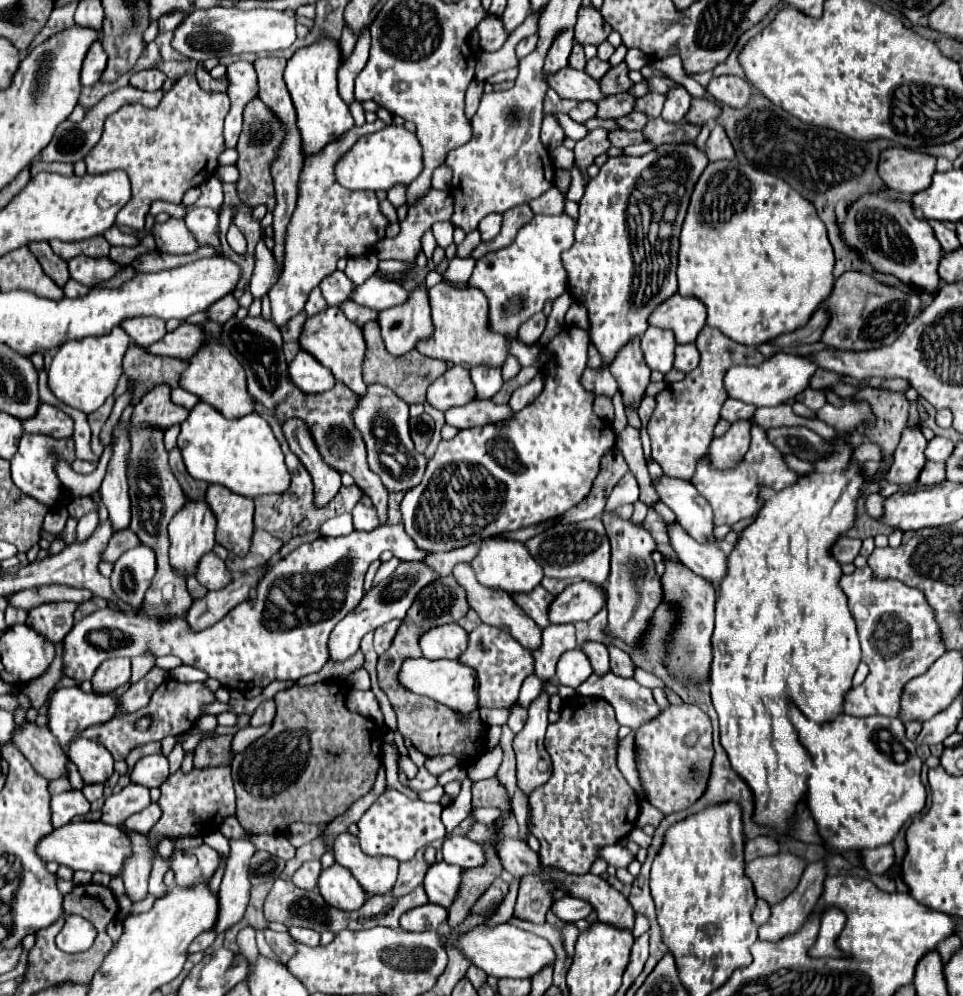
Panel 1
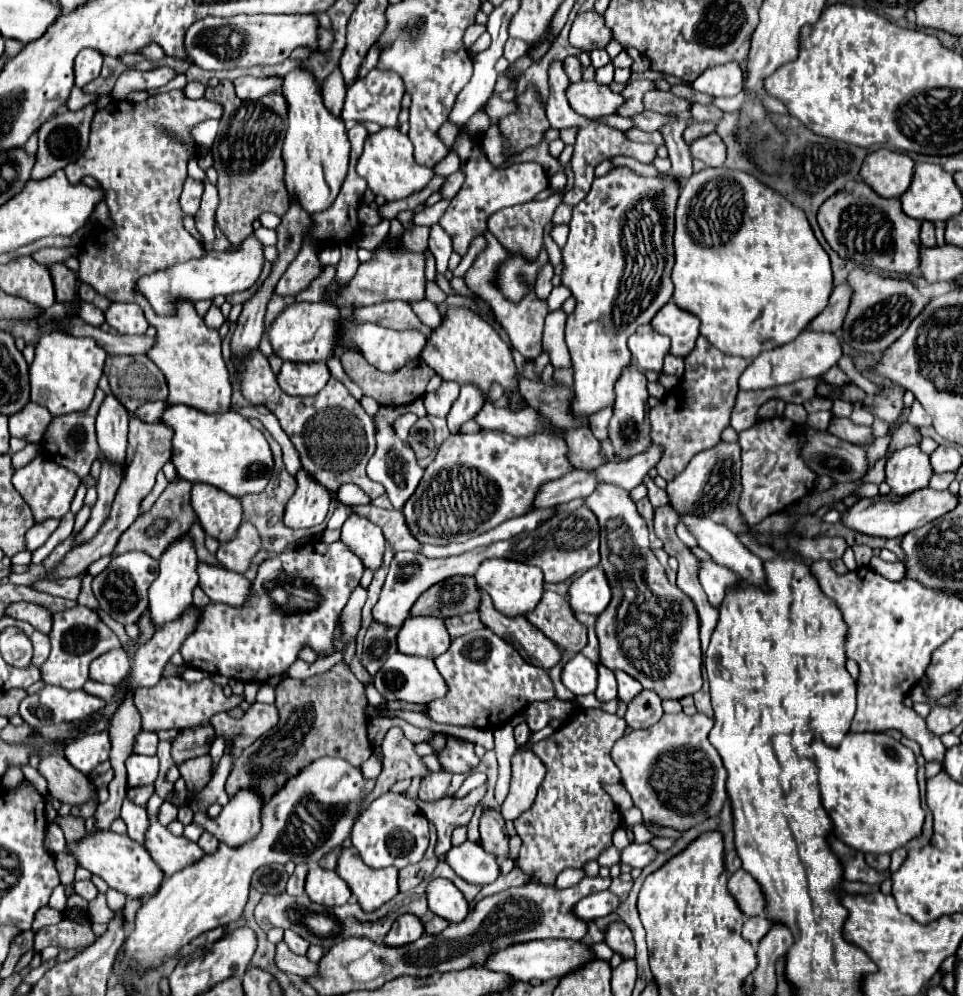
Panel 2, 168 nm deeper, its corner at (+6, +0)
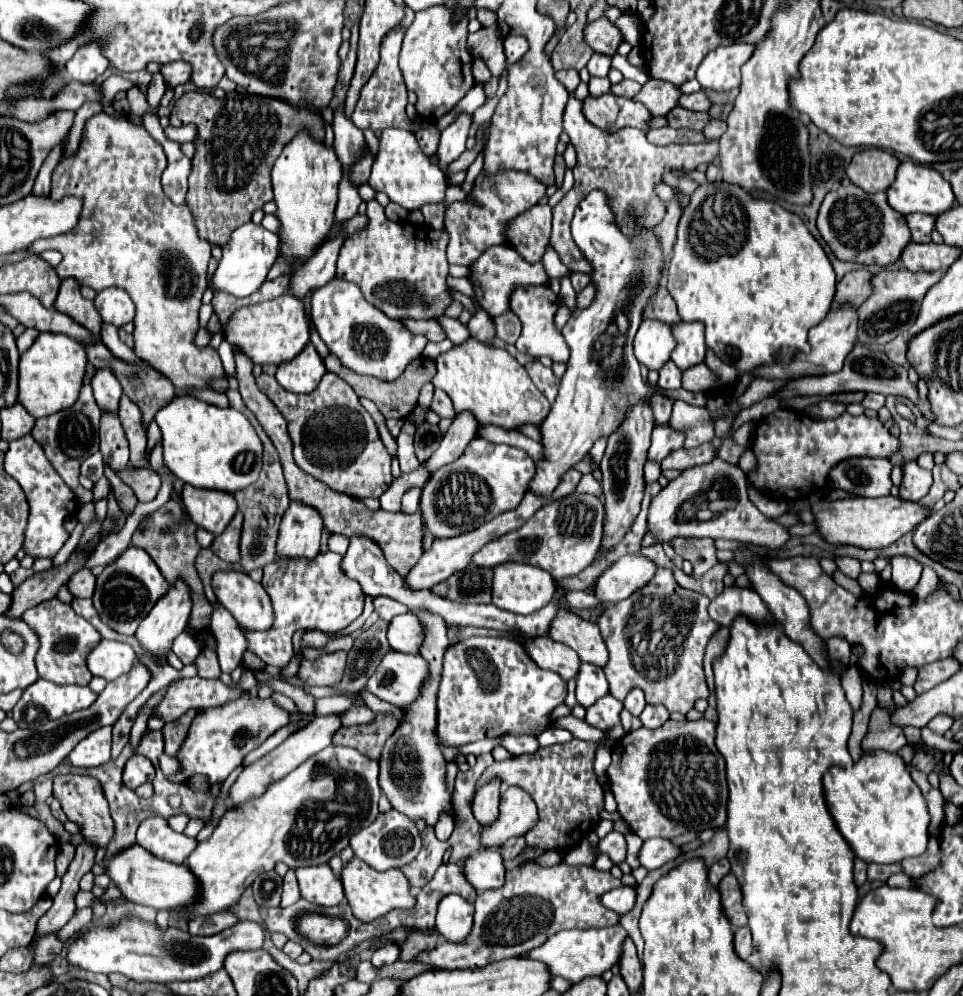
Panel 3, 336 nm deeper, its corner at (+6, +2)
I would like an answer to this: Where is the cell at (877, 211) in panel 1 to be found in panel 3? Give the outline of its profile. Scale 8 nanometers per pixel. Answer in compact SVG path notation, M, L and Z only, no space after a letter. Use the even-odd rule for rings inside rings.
M843 180L841 186L829 192L819 208L817 230L831 248L831 252L843 262L891 266L901 260L901 252L911 244L911 232L905 216L889 208L887 196L867 194L851 180Z

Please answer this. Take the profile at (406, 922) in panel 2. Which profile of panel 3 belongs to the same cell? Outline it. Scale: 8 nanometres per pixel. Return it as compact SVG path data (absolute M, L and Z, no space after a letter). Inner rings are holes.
M387 942L383 946L379 946L375 952L373 952L373 966L385 966L385 964L393 964L397 958L399 958L399 946L393 944L393 942Z

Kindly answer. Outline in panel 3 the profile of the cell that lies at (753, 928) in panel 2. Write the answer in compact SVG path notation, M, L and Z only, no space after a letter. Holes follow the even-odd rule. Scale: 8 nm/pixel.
M747 926L737 928L737 932L735 932L735 950L743 960L747 960L755 952L755 944L751 940L751 932L749 932Z

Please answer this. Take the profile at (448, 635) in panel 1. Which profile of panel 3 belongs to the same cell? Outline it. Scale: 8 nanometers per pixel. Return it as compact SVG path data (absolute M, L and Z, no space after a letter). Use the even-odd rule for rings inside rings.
M407 612L391 620L387 638L393 650L407 652L407 654L419 654L425 642L425 628L421 626L421 620L413 612Z

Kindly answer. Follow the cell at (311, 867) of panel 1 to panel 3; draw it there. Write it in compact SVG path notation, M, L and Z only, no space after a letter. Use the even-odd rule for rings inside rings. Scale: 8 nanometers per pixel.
M289 870L285 874L285 882L283 882L283 900L281 906L291 906L301 898L299 894L299 884L297 884L297 876L293 870Z

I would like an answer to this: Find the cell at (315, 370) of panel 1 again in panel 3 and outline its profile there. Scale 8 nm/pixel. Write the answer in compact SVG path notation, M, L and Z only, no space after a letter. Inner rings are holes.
M307 344L305 350L301 354L297 354L291 362L285 362L277 368L277 382L295 394L309 394L317 388L317 384L321 382L323 374L327 372L321 356L317 354L317 350Z

